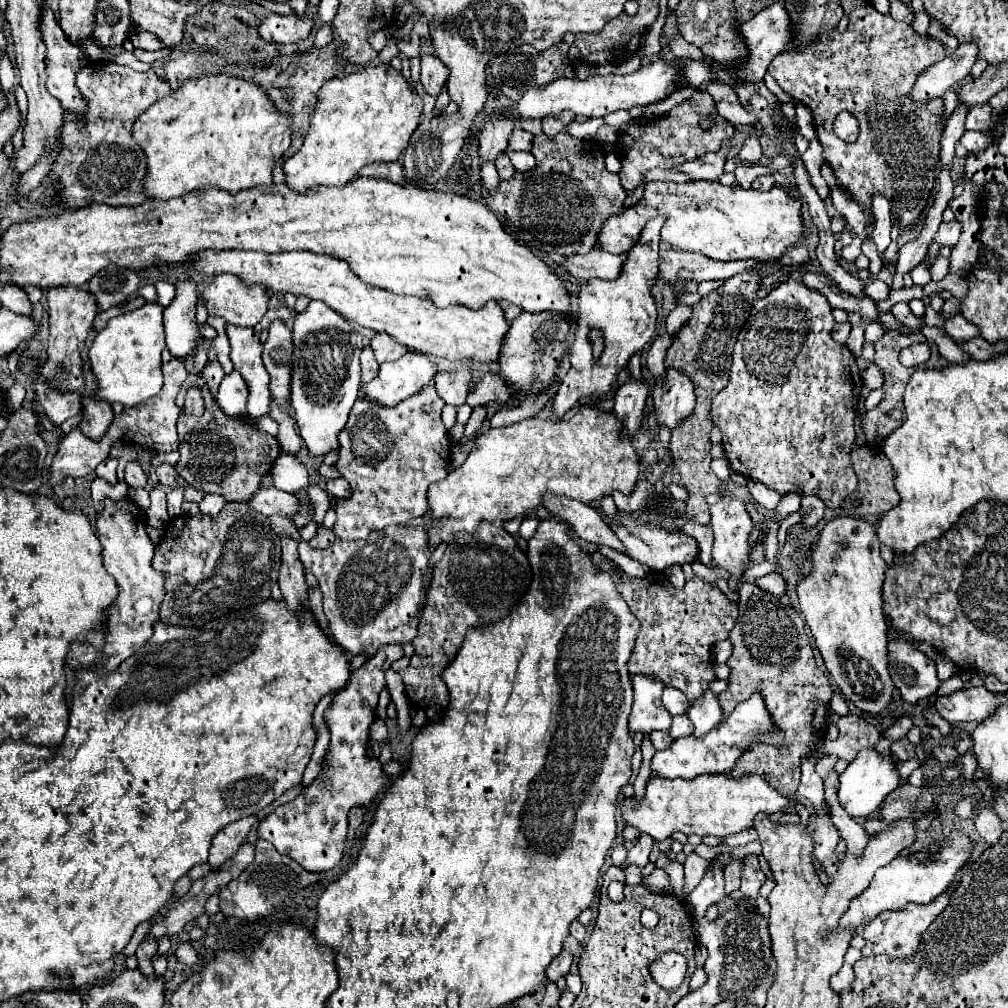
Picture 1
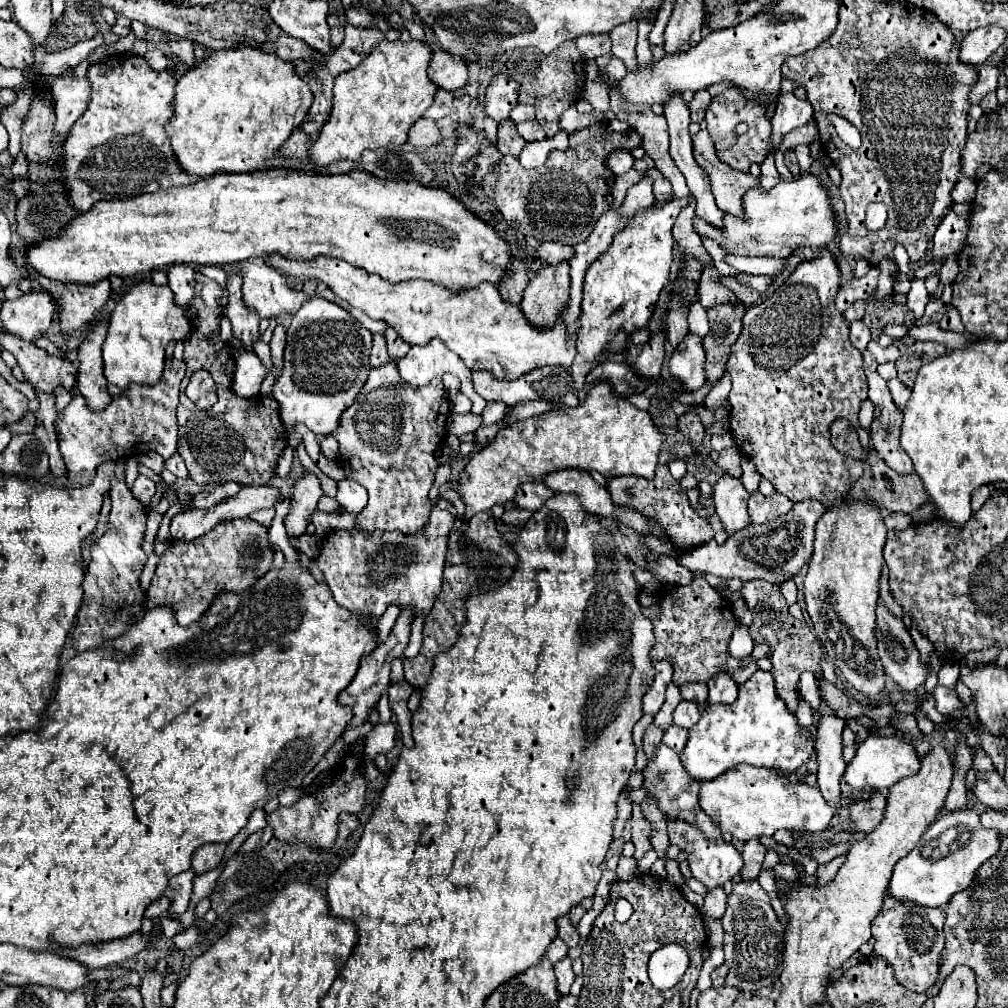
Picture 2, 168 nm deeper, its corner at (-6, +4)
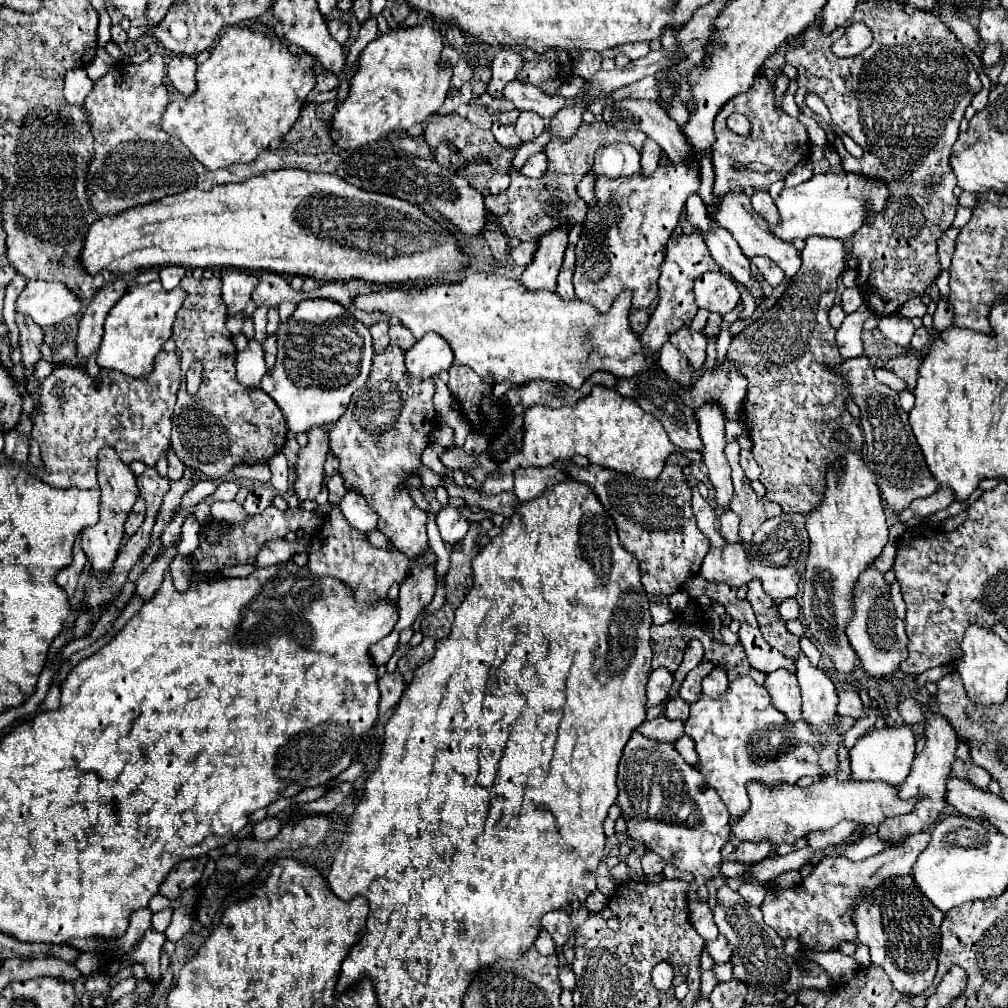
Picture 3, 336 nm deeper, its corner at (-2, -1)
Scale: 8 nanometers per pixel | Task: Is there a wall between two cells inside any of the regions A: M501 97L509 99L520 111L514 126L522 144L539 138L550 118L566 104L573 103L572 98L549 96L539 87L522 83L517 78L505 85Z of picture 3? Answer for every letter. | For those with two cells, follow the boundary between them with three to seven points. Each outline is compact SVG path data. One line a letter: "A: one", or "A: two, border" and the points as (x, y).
A: two, border (520, 112), (525, 109), (532, 110), (546, 124)

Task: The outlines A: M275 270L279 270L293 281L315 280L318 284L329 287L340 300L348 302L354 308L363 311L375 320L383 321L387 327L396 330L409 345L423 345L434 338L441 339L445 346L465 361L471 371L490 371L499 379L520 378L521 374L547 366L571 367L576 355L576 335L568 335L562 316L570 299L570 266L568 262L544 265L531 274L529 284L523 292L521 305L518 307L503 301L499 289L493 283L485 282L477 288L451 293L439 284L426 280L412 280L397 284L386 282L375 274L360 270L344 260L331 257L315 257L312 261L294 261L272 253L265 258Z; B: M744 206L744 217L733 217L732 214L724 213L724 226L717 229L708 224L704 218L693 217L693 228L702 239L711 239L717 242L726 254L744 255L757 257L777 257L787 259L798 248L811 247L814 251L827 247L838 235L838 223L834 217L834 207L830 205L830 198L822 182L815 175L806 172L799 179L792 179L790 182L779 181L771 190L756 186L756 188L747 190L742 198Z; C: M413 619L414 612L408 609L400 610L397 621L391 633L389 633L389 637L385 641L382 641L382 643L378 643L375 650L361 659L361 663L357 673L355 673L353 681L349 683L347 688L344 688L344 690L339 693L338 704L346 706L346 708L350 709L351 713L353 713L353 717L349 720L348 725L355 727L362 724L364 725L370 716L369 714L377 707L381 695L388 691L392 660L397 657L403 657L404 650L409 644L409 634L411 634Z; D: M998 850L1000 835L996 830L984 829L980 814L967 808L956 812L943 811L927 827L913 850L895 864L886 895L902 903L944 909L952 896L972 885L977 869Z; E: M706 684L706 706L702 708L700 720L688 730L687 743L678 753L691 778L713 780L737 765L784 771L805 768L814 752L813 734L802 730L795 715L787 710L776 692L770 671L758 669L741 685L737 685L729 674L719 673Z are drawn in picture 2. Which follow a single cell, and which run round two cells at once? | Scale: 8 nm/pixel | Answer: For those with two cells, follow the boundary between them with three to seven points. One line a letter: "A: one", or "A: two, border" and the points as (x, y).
A: two, border (518, 306), (524, 317), (539, 329), (552, 327), (561, 319)
B: one
C: one
D: one
E: two, border (739, 685), (736, 697), (730, 703), (706, 705)

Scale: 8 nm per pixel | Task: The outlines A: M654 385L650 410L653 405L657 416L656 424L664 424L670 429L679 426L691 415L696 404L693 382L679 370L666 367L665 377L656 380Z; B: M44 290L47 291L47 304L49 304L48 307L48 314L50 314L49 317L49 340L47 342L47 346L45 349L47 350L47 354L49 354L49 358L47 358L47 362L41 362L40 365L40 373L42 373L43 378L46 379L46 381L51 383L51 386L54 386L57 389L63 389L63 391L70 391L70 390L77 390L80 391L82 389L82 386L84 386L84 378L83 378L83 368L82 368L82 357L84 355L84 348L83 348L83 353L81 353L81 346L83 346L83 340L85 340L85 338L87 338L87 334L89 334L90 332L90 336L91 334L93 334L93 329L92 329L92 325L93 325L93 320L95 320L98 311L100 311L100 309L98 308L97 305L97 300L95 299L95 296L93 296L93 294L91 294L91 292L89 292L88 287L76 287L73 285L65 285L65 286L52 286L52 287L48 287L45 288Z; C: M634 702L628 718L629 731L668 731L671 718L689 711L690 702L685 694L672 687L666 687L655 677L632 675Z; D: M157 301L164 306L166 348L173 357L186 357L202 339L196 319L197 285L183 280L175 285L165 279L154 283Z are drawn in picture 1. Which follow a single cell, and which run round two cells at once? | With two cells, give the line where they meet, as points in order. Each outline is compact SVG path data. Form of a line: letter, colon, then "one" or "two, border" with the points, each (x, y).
A: one
B: one
C: two, border (666, 687), (661, 692), (661, 702), (671, 717)
D: two, border (175, 285), (174, 296), (164, 307)

